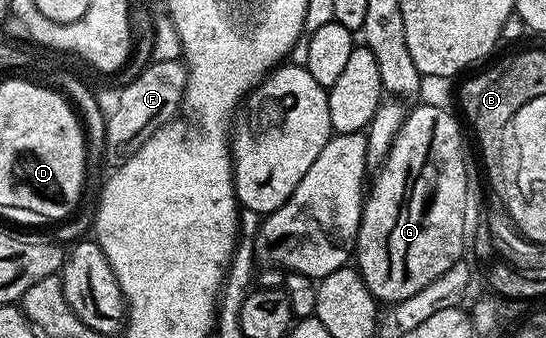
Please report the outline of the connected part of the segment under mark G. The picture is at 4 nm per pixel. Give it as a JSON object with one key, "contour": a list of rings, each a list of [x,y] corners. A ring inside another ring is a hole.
{"contour":[[[423,103],[420,107],[411,107],[407,112],[407,119],[401,125],[401,129],[381,165],[381,169],[374,172],[372,179],[375,180],[372,183],[370,180],[369,190],[363,201],[363,216],[359,222],[359,232],[355,238],[353,263],[360,277],[365,281],[369,293],[380,304],[394,305],[413,297],[413,293],[421,293],[421,289],[425,289],[425,285],[437,281],[437,277],[441,277],[452,265],[464,258],[463,238],[466,235],[468,238],[469,235],[469,227],[467,231],[467,163],[463,160],[463,135],[459,132],[460,120],[456,119],[445,108],[434,107],[431,103]]]}

